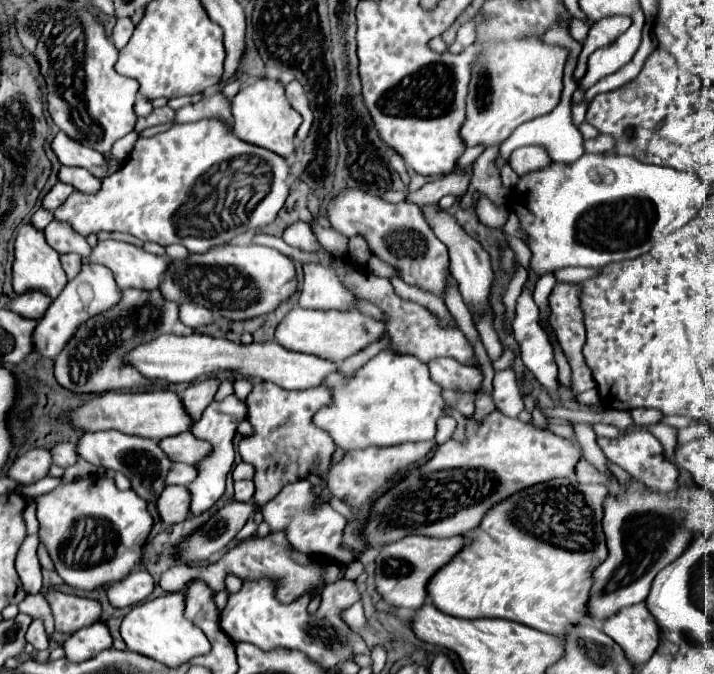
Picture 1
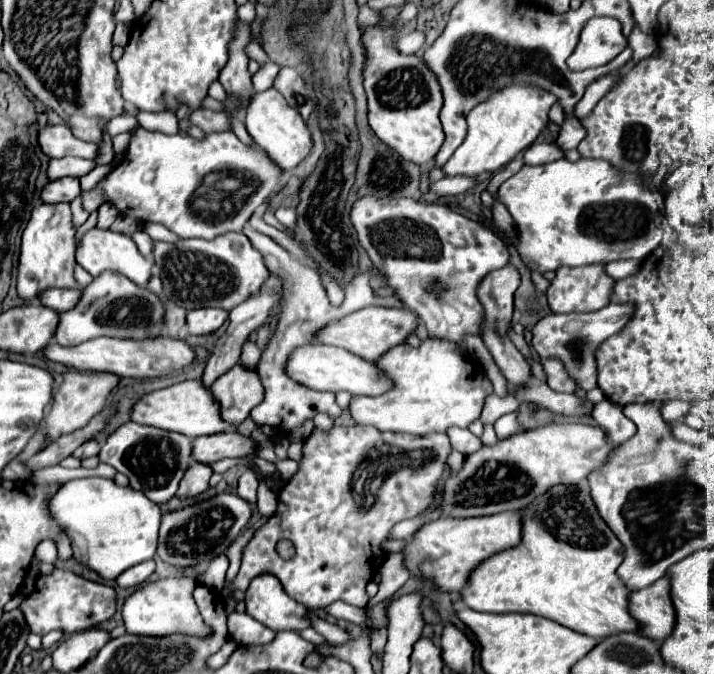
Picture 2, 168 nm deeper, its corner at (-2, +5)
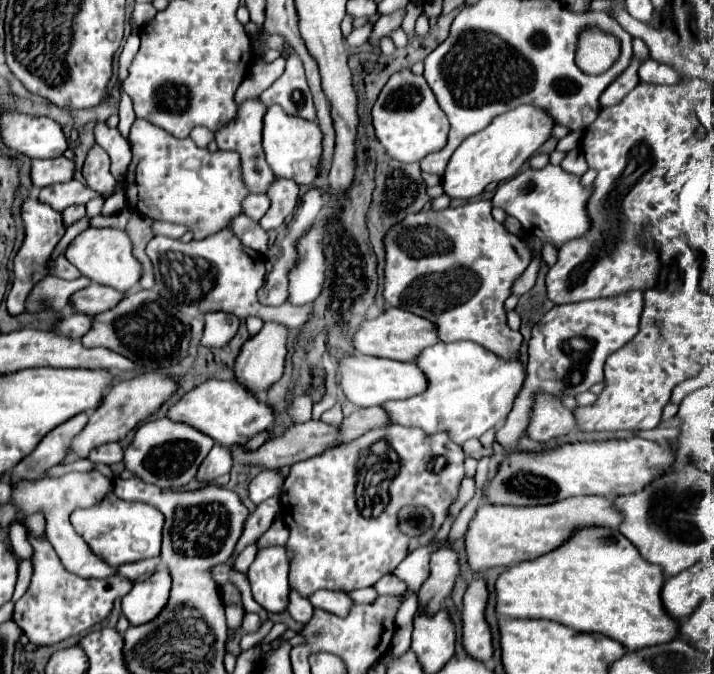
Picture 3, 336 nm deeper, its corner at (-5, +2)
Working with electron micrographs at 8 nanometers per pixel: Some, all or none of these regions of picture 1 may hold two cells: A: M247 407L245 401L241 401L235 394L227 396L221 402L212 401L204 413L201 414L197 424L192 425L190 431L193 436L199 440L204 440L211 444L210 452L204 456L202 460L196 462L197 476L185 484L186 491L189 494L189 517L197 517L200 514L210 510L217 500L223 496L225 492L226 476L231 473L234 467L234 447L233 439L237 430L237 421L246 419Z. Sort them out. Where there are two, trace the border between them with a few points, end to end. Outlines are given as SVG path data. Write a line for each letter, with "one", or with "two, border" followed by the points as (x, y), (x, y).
A: one

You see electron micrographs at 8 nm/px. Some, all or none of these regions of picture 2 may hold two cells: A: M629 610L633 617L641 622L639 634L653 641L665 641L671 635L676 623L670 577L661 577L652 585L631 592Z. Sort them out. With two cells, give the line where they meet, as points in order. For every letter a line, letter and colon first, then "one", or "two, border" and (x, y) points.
A: one

